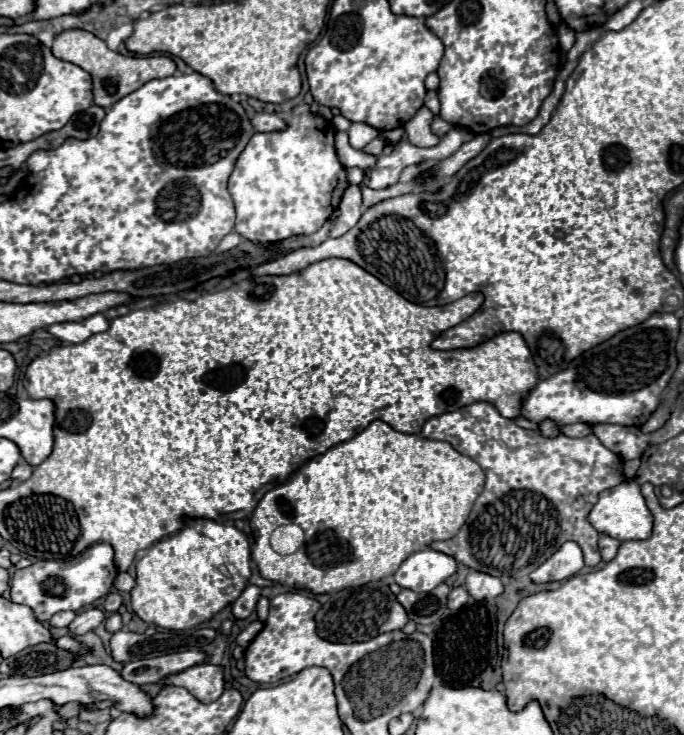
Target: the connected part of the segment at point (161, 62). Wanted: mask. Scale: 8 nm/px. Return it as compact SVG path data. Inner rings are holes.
M80 28L60 32L54 38L52 54L60 60L72 62L72 64L84 68L86 72L90 72L92 86L94 86L92 88L94 90L94 104L102 106L102 108L110 108L120 98L124 98L124 94L138 90L140 86L144 86L144 82L150 82L152 78L172 76L177 69L172 58L168 58L168 56L124 56L120 52L114 52L106 46L104 40L100 40L92 32L86 32Z

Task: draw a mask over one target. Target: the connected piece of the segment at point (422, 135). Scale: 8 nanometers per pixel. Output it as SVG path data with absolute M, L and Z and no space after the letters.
M422 106L416 112L416 116L404 124L408 142L412 142L414 146L436 146L440 142L440 138L436 134L432 134L432 130L430 130L432 118L434 118L434 114L426 106Z

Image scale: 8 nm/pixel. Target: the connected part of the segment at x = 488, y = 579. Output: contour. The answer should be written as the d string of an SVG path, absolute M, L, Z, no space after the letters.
M470 572L466 576L466 590L476 600L494 600L502 594L504 586L500 578L484 574L484 572Z

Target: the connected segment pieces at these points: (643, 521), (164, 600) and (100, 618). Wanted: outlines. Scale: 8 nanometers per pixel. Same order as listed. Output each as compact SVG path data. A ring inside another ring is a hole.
M624 480L614 488L602 490L598 496L596 506L590 512L590 524L602 532L608 534L620 542L624 540L644 540L652 532L652 514L644 502L644 496L640 492L640 486L636 480Z
M184 518L184 526L156 544L152 544L136 562L136 586L132 588L132 610L144 622L168 630L188 630L210 620L224 606L232 604L250 578L250 544L246 536L232 524L214 522L208 518Z
M88 608L88 610L82 610L76 614L76 618L70 622L68 630L70 630L70 634L80 636L80 634L94 630L102 622L104 622L104 612L98 608Z

